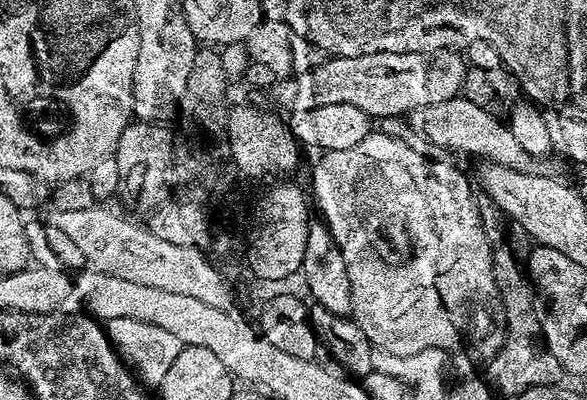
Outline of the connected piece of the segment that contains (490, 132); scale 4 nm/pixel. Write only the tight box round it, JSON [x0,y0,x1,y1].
[407,96,563,177]

